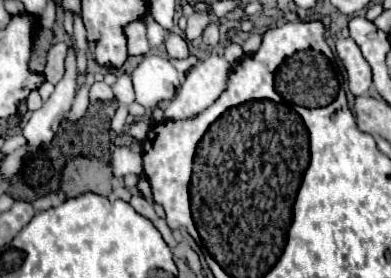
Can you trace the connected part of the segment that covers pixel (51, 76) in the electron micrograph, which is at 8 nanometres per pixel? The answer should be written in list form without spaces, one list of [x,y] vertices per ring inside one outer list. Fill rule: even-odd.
[[[54,43],[48,51],[48,61],[46,61],[46,71],[44,77],[50,83],[58,83],[60,75],[64,75],[64,55],[66,55],[66,43]]]

